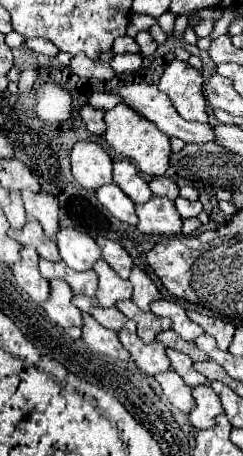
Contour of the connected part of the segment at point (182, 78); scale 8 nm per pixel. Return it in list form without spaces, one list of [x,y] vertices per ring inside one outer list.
[[[174,60],[162,74],[158,88],[172,100],[184,120],[208,122],[206,100],[202,94],[202,74],[188,62]]]

